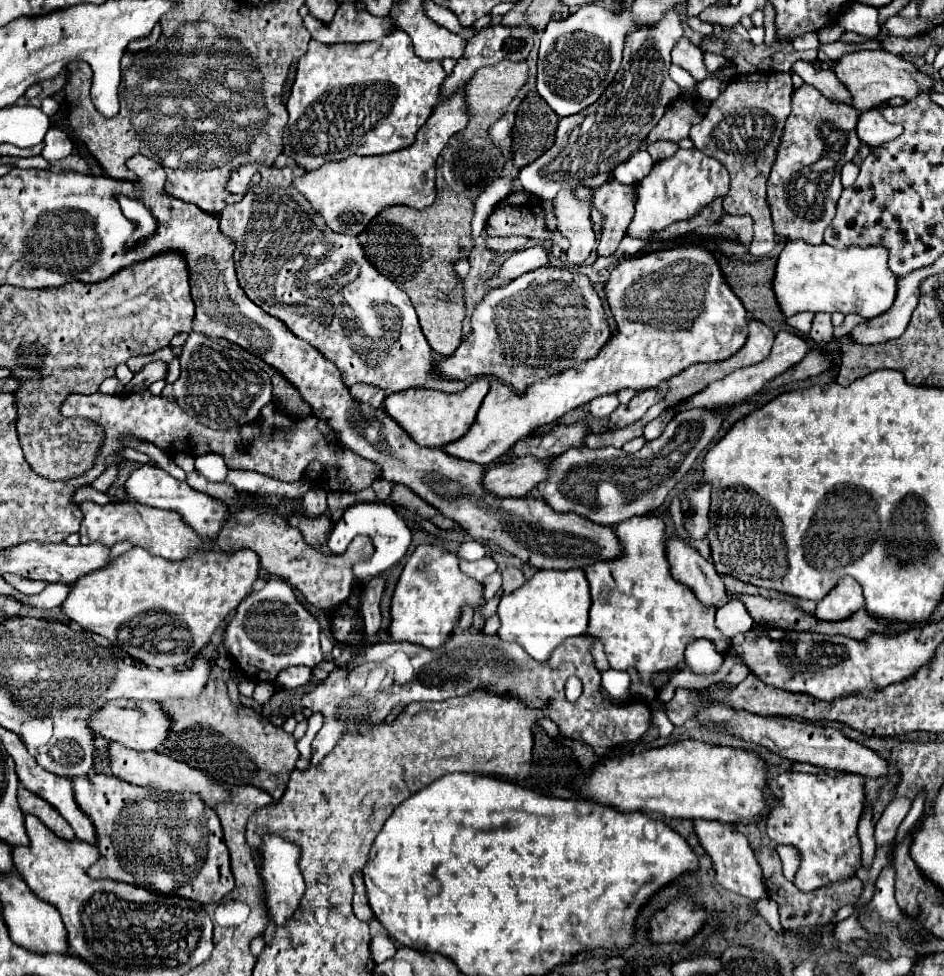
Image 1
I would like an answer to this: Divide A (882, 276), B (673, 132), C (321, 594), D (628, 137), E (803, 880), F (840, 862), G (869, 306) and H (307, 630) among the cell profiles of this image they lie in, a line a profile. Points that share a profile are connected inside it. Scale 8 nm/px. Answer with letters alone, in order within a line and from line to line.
A G
B
C
D
E F
H

